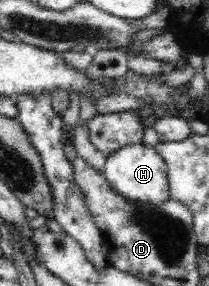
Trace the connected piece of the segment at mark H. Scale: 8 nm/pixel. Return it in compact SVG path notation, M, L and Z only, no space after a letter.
M126 145L106 158L103 174L112 191L130 203L140 203L141 205L150 203L154 207L159 207L171 198L166 164L152 146Z

